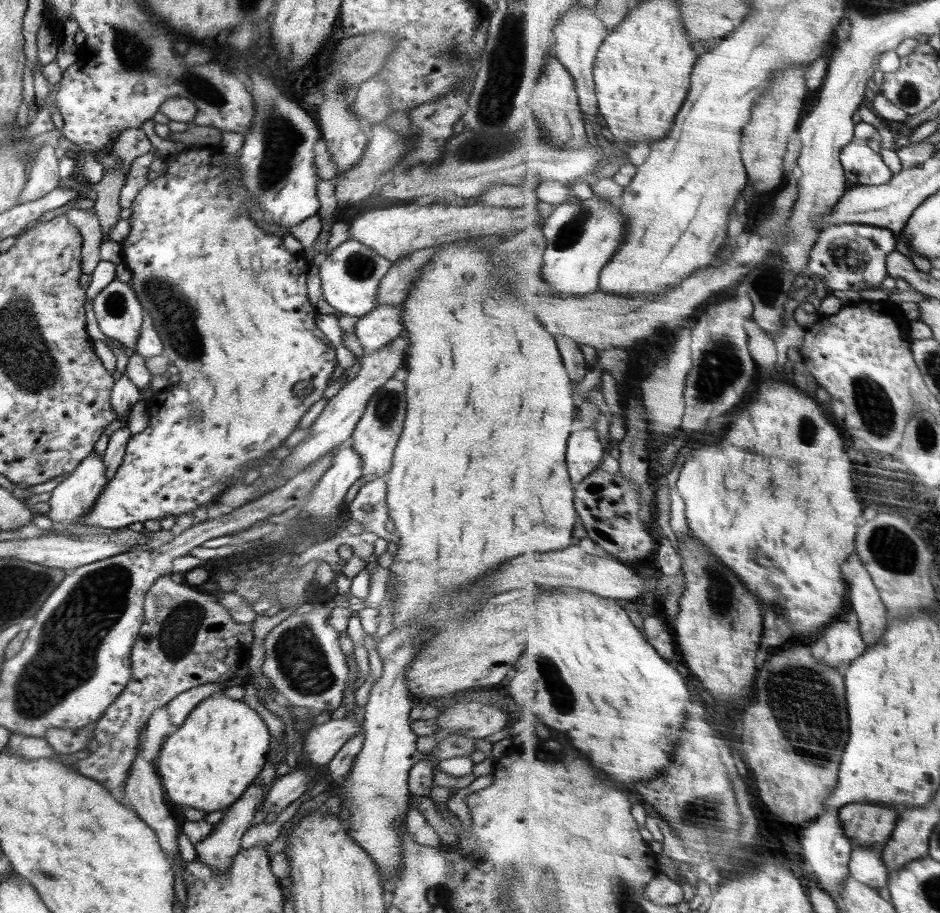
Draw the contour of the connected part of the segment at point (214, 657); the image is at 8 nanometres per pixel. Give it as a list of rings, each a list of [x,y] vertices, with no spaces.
[[[172,574],[159,576],[146,593],[144,602],[144,620],[131,650],[132,679],[118,695],[105,713],[95,722],[91,739],[85,746],[90,750],[87,759],[72,760],[70,765],[86,778],[98,781],[108,790],[122,788],[129,775],[132,763],[137,755],[139,736],[152,712],[167,705],[179,694],[202,686],[207,682],[221,685],[222,691],[232,686],[244,685],[249,677],[250,647],[253,634],[250,623],[238,623],[232,619],[228,609],[210,594],[202,594],[185,582],[176,583]]]

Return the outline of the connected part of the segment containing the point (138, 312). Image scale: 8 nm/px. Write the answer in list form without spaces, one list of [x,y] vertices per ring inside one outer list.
[[[114,279],[91,304],[100,330],[117,345],[135,350],[145,310],[129,283]]]

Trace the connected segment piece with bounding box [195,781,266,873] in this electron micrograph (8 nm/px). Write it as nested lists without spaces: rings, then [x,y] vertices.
[[[251,783],[251,785],[242,793],[242,796],[228,808],[224,817],[213,825],[211,833],[205,838],[195,844],[195,850],[197,858],[199,858],[204,864],[212,869],[226,873],[228,867],[231,866],[231,862],[235,860],[233,856],[241,849],[241,838],[244,832],[248,830],[254,815],[256,814],[259,804],[264,798],[266,790],[258,783]]]

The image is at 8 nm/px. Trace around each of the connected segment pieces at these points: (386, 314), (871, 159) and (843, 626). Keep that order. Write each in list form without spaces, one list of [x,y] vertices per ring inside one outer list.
[[[402,304],[378,305],[360,317],[353,332],[362,345],[363,354],[376,351],[400,336],[404,330],[402,315]]]
[[[852,142],[842,153],[846,176],[852,186],[881,185],[894,178],[894,172],[884,162],[884,156],[866,142]]]
[[[847,615],[833,622],[823,633],[829,650],[822,661],[832,668],[846,671],[849,665],[858,660],[868,650],[860,624],[853,616]]]

